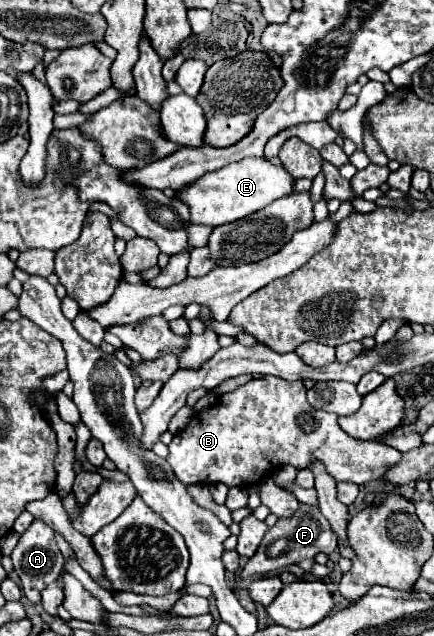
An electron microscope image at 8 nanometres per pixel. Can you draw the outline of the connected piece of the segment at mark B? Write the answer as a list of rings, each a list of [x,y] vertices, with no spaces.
[[[273,375],[251,379],[249,383],[237,387],[231,393],[225,393],[205,411],[193,413],[189,425],[177,433],[169,445],[169,465],[175,471],[177,479],[187,485],[211,485],[223,483],[227,487],[251,487],[259,485],[265,473],[271,473],[277,465],[293,465],[297,471],[307,469],[313,461],[325,465],[327,473],[335,481],[353,481],[365,485],[369,481],[381,479],[397,461],[399,451],[383,445],[381,441],[357,441],[351,439],[337,425],[337,415],[327,411],[317,411],[307,403],[307,389],[303,381],[283,381]]]

